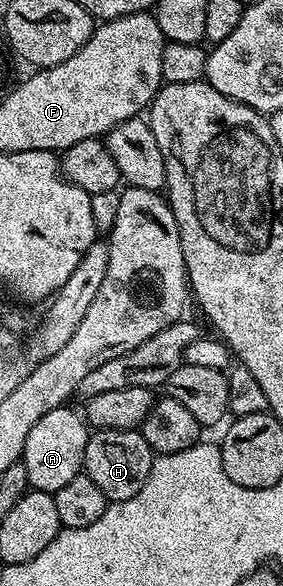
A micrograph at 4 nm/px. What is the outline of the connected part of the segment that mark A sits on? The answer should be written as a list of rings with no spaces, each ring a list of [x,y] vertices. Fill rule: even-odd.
[[[64,405],[45,413],[45,417],[41,417],[37,425],[33,425],[29,437],[25,437],[21,462],[25,465],[27,482],[34,490],[54,493],[57,489],[69,485],[69,481],[73,481],[73,477],[77,477],[83,471],[89,427],[80,412],[78,415],[69,408],[70,406]]]

